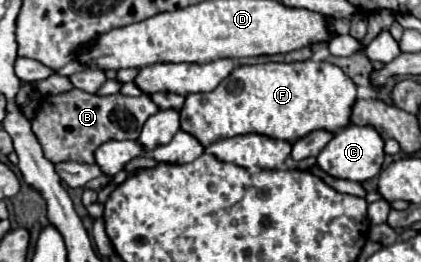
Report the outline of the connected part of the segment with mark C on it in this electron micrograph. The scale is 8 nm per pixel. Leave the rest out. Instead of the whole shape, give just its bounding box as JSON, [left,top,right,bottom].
[318,125,384,183]

